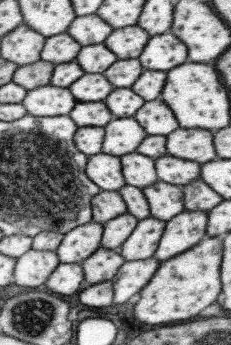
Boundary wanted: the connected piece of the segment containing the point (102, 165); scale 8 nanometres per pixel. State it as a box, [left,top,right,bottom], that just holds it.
[85,152,127,191]

